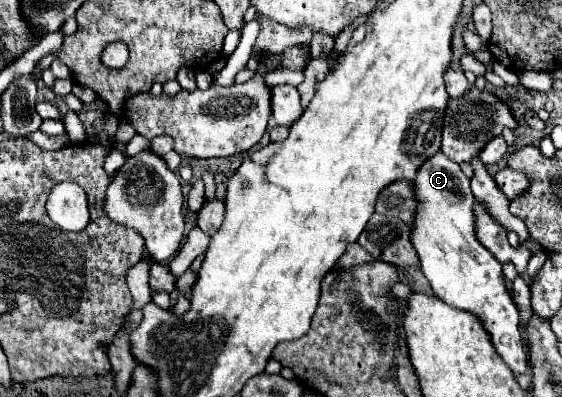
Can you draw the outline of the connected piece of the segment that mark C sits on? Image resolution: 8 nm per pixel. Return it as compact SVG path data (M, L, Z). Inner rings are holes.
M438 151L418 167L418 175L410 181L410 187L418 201L410 241L414 243L422 273L428 277L434 295L456 309L474 313L490 333L504 363L514 373L526 373L528 363L518 333L518 309L502 275L502 263L494 259L474 235L474 195L470 191L470 179L458 163Z

